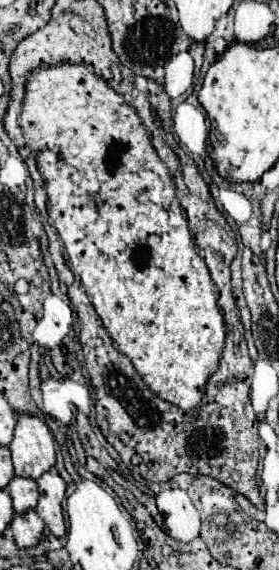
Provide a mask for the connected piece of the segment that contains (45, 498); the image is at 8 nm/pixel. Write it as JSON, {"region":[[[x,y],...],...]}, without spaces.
{"region":[[[51,468],[37,480],[37,484],[39,484],[39,502],[35,506],[35,512],[45,520],[51,534],[63,538],[67,532],[65,516],[63,516],[67,482],[59,476],[55,468]]]}

